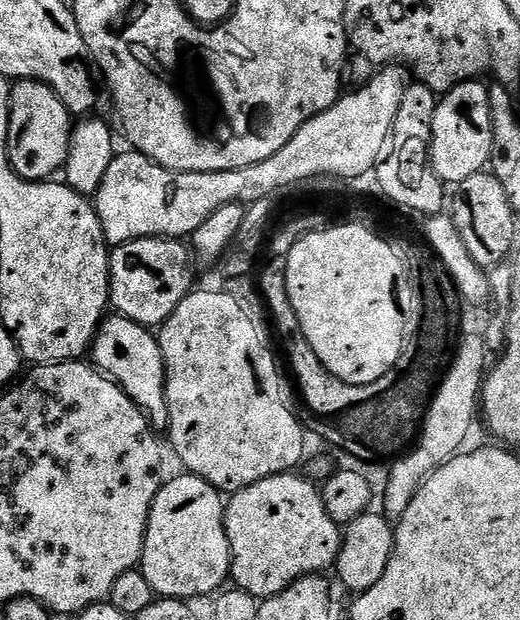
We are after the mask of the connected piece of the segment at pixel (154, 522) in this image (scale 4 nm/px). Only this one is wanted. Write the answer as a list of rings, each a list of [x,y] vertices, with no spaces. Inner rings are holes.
[[[181,473],[174,480],[163,482],[156,501],[150,510],[148,529],[144,537],[140,569],[148,577],[155,596],[163,599],[189,601],[214,595],[227,586],[230,579],[230,542],[226,532],[226,503],[223,492],[216,490],[199,475]]]

